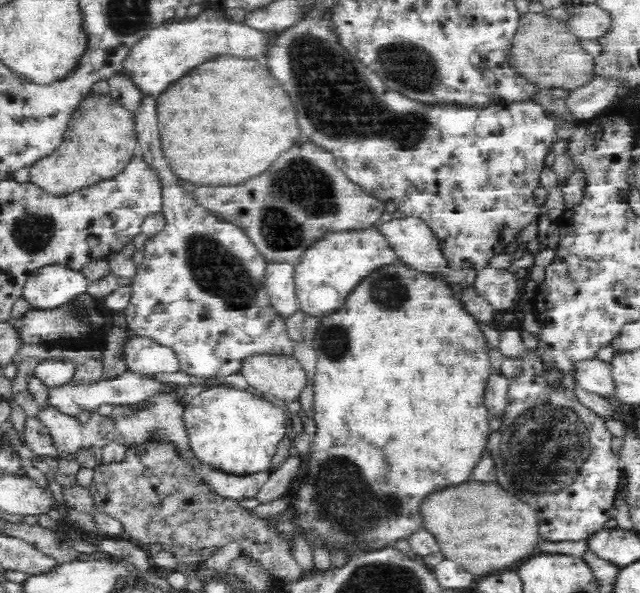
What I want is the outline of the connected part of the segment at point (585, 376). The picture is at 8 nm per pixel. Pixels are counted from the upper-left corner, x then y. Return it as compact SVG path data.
M595 357L577 363L577 384L590 393L609 398L617 395L617 384L613 380L610 363Z

